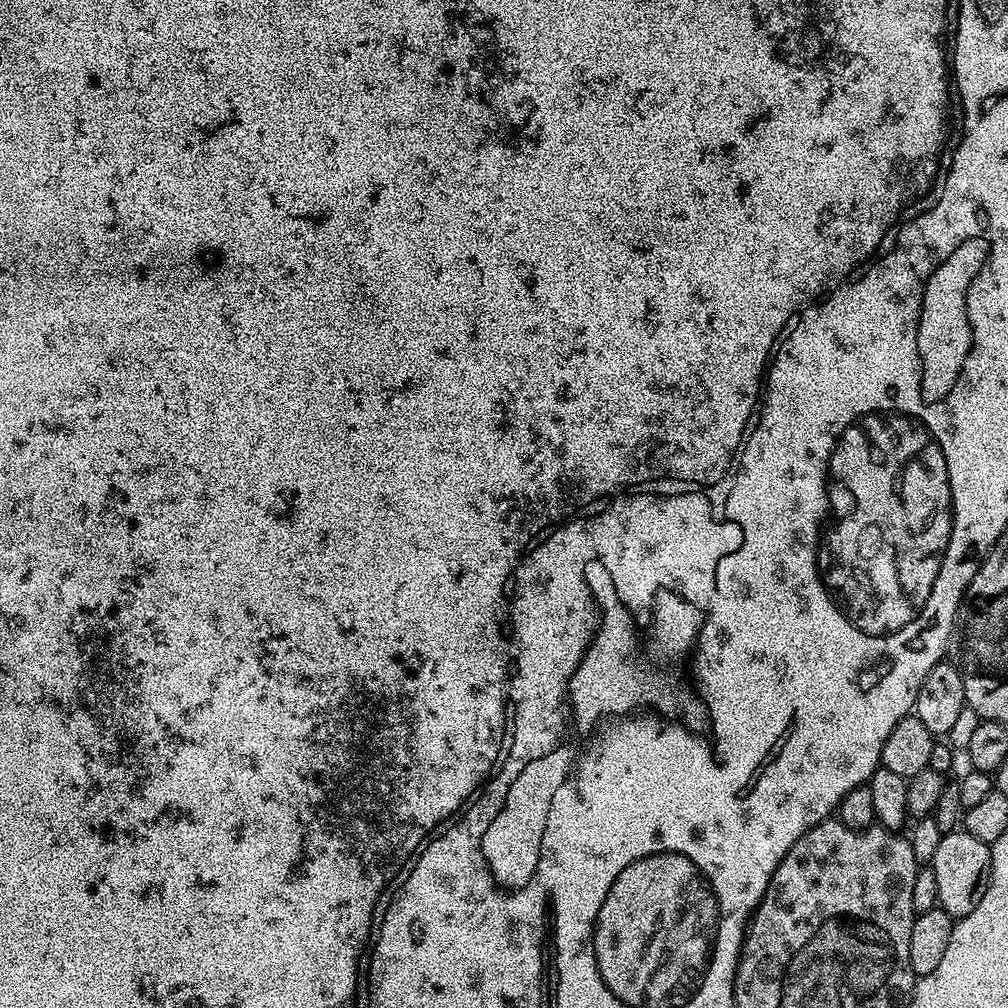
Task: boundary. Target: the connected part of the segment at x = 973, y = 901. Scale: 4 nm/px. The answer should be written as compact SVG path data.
M945 832L940 837L930 866L934 870L934 879L938 881L937 905L946 914L959 918L970 914L970 910L982 902L982 894L986 894L988 882L992 878L992 849L978 842L978 838L969 832Z

